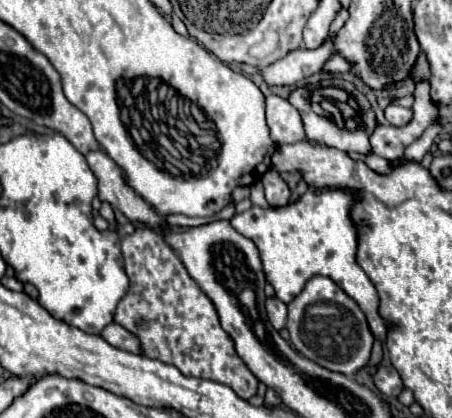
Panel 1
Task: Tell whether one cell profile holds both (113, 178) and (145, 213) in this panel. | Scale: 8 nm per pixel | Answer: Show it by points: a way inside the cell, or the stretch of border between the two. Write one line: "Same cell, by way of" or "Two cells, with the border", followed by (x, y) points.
Same cell, by way of (123, 200)

